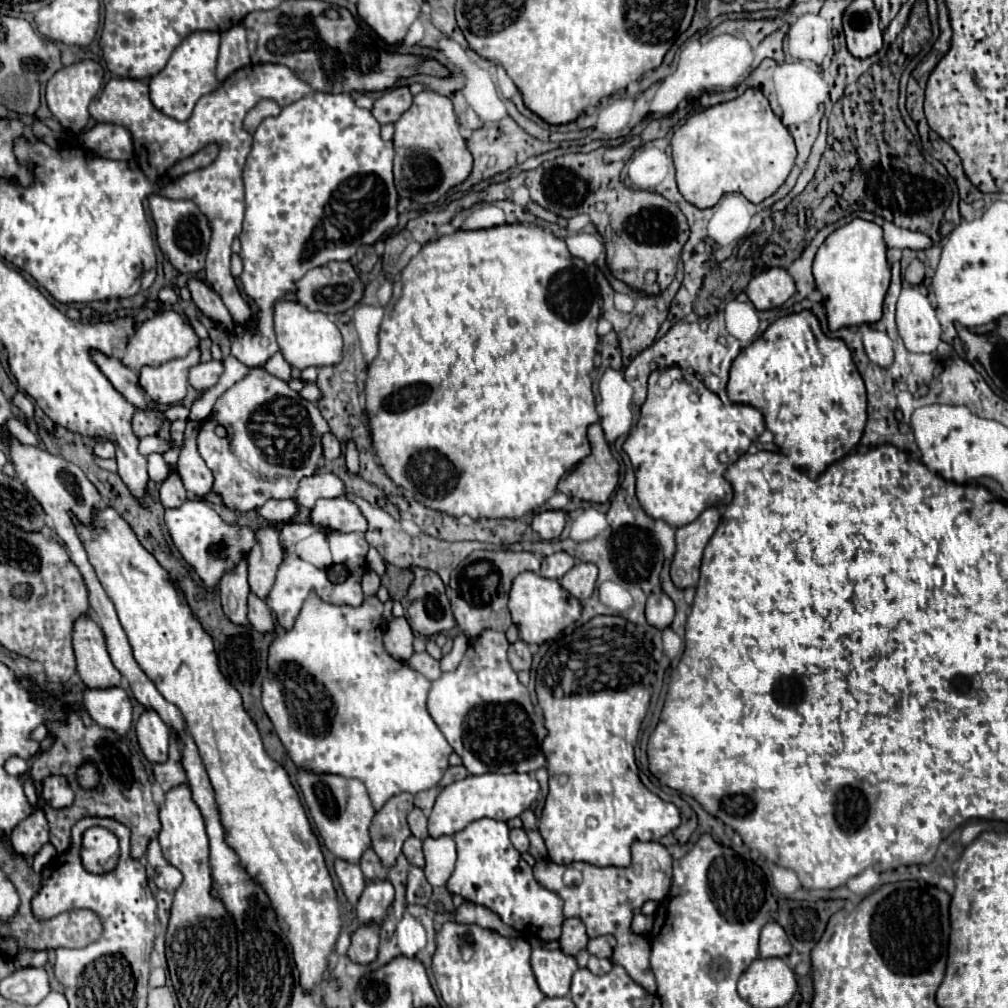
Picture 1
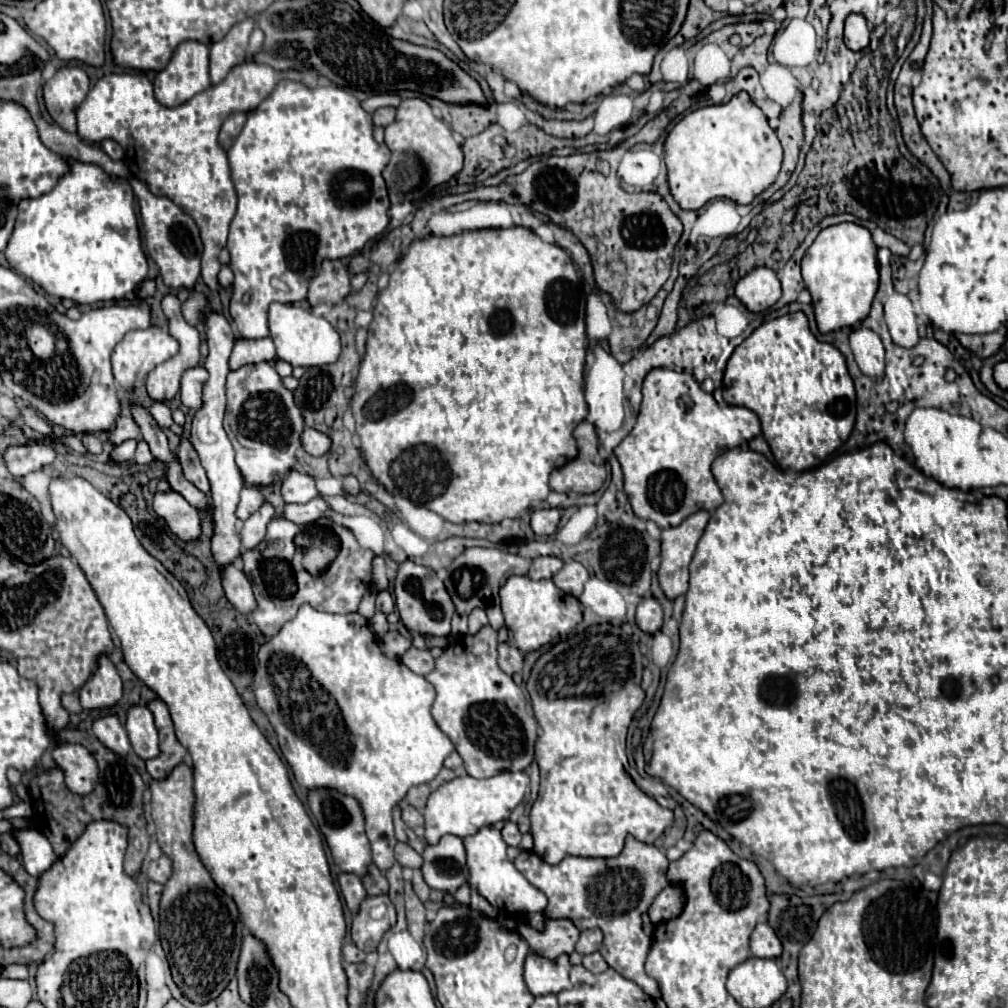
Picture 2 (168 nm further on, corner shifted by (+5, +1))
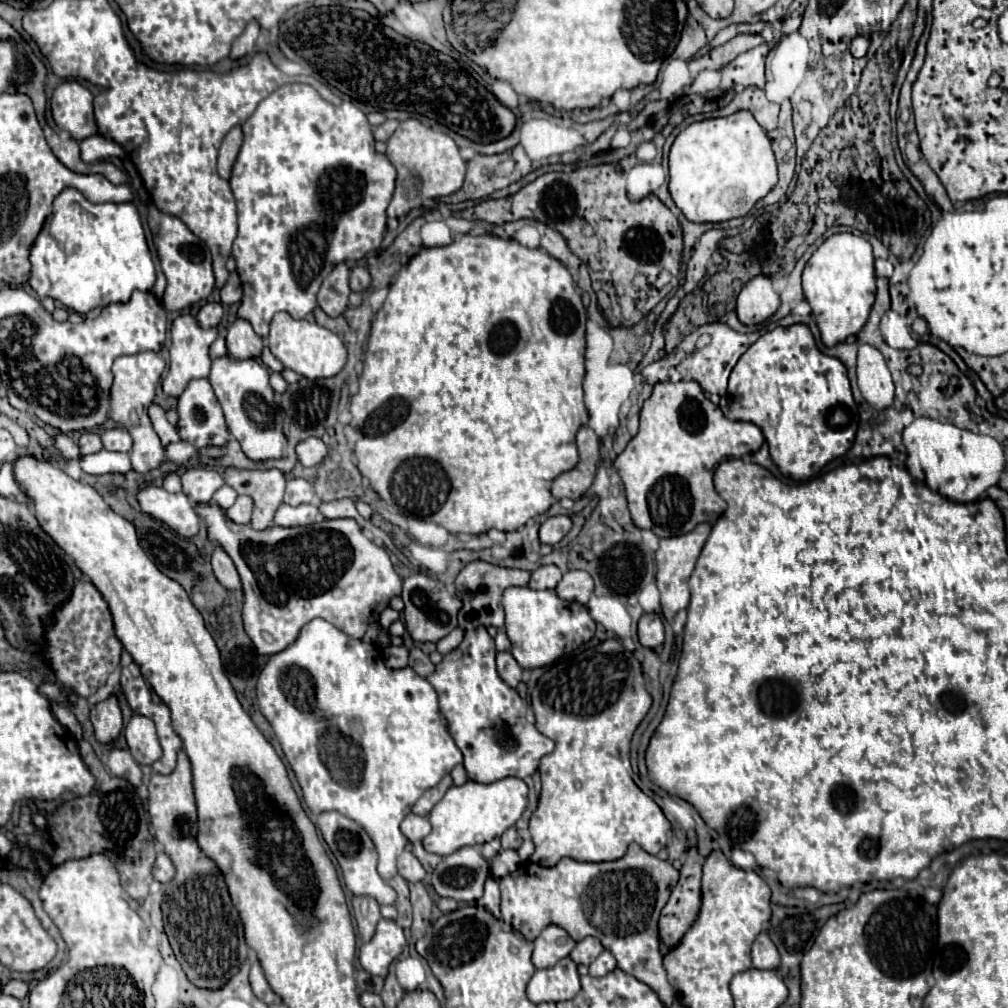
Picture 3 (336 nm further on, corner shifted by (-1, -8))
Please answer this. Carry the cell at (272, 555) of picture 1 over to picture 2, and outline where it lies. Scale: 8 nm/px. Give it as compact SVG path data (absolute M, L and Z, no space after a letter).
M266 502L258 512L254 512L248 520L242 524L242 548L244 550L254 550L264 536L266 536L266 526L274 518L274 508L270 502Z

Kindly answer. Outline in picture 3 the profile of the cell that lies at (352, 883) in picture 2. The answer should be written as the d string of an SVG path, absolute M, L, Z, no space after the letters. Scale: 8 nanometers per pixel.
M354 897L352 909L354 909L360 939L368 943L368 939L372 939L376 931L376 923L380 921L380 905L372 897Z

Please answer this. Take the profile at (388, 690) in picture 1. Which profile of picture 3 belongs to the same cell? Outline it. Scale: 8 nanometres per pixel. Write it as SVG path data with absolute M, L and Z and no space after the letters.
M312 619L310 623L306 623L296 639L296 643L292 643L290 647L286 647L284 651L272 655L266 663L266 667L262 669L260 677L258 677L258 685L256 685L256 695L258 695L258 707L262 711L262 715L270 721L276 739L282 745L282 751L292 767L292 771L296 773L296 779L300 783L304 801L308 805L308 809L312 813L324 813L324 811L338 811L346 817L350 817L352 821L360 823L360 827L364 827L364 831L368 833L368 837L374 841L374 847L378 851L378 875L388 881L392 879L398 869L396 869L396 859L398 855L404 851L408 839L402 835L400 831L400 823L402 819L412 811L412 805L422 797L422 793L430 787L436 787L438 781L450 773L458 763L462 763L462 753L456 747L456 743L452 741L452 737L446 731L446 721L440 715L438 709L438 695L434 691L434 687L420 675L416 675L416 671L412 667L404 667L400 671L388 669L384 663L383 655L378 651L378 647L374 643L366 643L366 641L358 641L352 639L348 635L344 635L340 629L332 627L332 623L324 621L324 619Z

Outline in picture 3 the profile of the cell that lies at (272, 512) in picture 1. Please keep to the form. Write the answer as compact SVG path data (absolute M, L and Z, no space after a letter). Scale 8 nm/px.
M238 495L236 503L226 509L226 515L228 519L232 519L234 523L242 523L242 525L248 525L250 523L250 517L252 517L252 499L248 495Z

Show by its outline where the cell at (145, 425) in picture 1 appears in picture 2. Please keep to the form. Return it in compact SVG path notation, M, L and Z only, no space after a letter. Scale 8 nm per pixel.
M120 416L116 422L116 428L108 434L108 442L110 444L122 444L124 440L130 440L130 438L140 438L138 424L134 422L132 416Z

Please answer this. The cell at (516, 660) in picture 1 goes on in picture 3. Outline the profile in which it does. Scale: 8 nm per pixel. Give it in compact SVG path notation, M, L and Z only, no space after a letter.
M498 653L496 655L496 665L498 665L498 675L504 679L504 683L508 683L510 687L516 687L522 679L522 667L516 663L516 659L512 659L510 653Z

